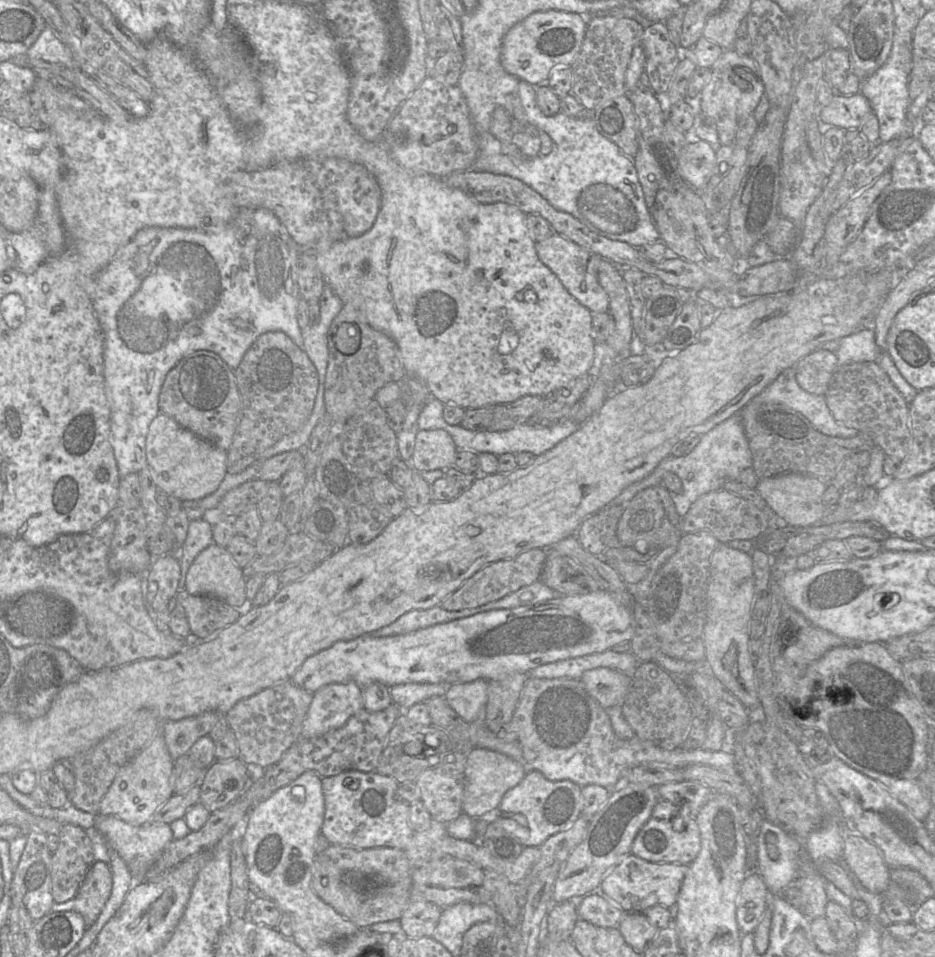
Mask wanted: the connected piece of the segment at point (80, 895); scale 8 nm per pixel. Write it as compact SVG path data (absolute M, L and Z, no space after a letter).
M94 861L73 899L73 911L83 916L87 927L97 920L110 897L111 889L110 866L102 861Z

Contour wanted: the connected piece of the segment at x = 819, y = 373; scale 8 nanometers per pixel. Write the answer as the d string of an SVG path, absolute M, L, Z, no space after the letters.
M817 349L795 364L797 383L808 393L825 396L837 367L834 352Z

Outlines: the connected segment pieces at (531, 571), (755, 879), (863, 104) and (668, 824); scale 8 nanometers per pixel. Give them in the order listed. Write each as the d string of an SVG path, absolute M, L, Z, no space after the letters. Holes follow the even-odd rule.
M531 549L514 558L489 563L468 578L454 593L443 600L440 606L448 611L460 611L499 600L540 580L547 556L547 549Z
M758 871L744 879L736 904L736 919L742 934L754 932L766 908L769 889Z
M860 92L851 96L834 93L826 105L819 107L819 119L842 129L859 129L872 112L870 102Z
M660 800L653 808L649 820L643 825L643 827L637 833L633 841L630 853L649 862L689 865L698 856L700 848L701 848L700 830L696 822L695 816L691 816L685 810L682 810L680 807L668 801ZM673 818L677 818L678 822L682 825L681 830L673 829L672 827Z

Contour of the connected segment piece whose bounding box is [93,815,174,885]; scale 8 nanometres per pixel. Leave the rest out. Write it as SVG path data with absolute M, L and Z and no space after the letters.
M96 815L93 827L104 836L110 848L116 851L126 863L133 878L133 885L143 882L144 875L165 846L174 840L170 824L167 823L146 823L132 826L114 815Z

